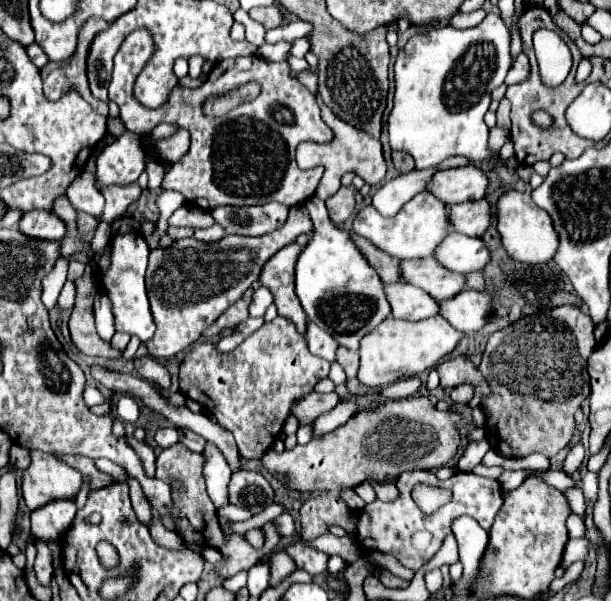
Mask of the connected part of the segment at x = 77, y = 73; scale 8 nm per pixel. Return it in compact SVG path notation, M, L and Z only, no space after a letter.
M91 18L81 28L79 46L77 46L73 58L63 60L63 62L47 62L47 66L41 68L43 94L45 94L47 100L59 100L69 88L77 88L79 94L91 104L91 108L95 112L99 112L101 116L107 116L107 112L109 112L107 104L91 96L89 82L87 82L87 54L89 54L89 46L91 46L93 38L105 28L109 28L107 20Z

